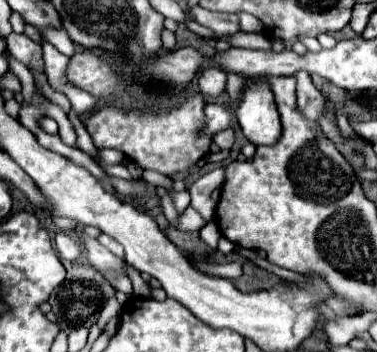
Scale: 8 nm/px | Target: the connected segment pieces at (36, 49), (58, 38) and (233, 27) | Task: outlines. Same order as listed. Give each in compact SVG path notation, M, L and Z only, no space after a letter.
M12 32L6 38L6 47L9 55L21 61L29 71L43 73L43 51L41 45L33 43L25 34Z
M45 29L43 39L49 41L51 45L55 45L67 57L71 57L75 53L75 45L69 41L69 35L65 29L57 29L57 33L51 33L51 29Z
M195 7L191 9L193 13L193 19L205 27L209 27L217 39L221 37L229 37L229 35L235 35L239 31L239 17L237 15L231 15L231 13L213 13L213 11L207 11L203 7Z

